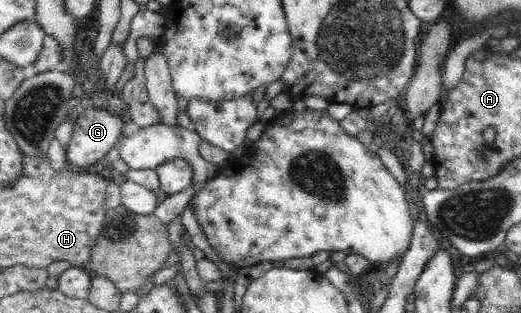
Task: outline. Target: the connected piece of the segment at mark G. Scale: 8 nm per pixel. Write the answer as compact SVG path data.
M90 107L78 115L67 162L71 168L88 168L102 160L122 141L124 122L106 108Z

